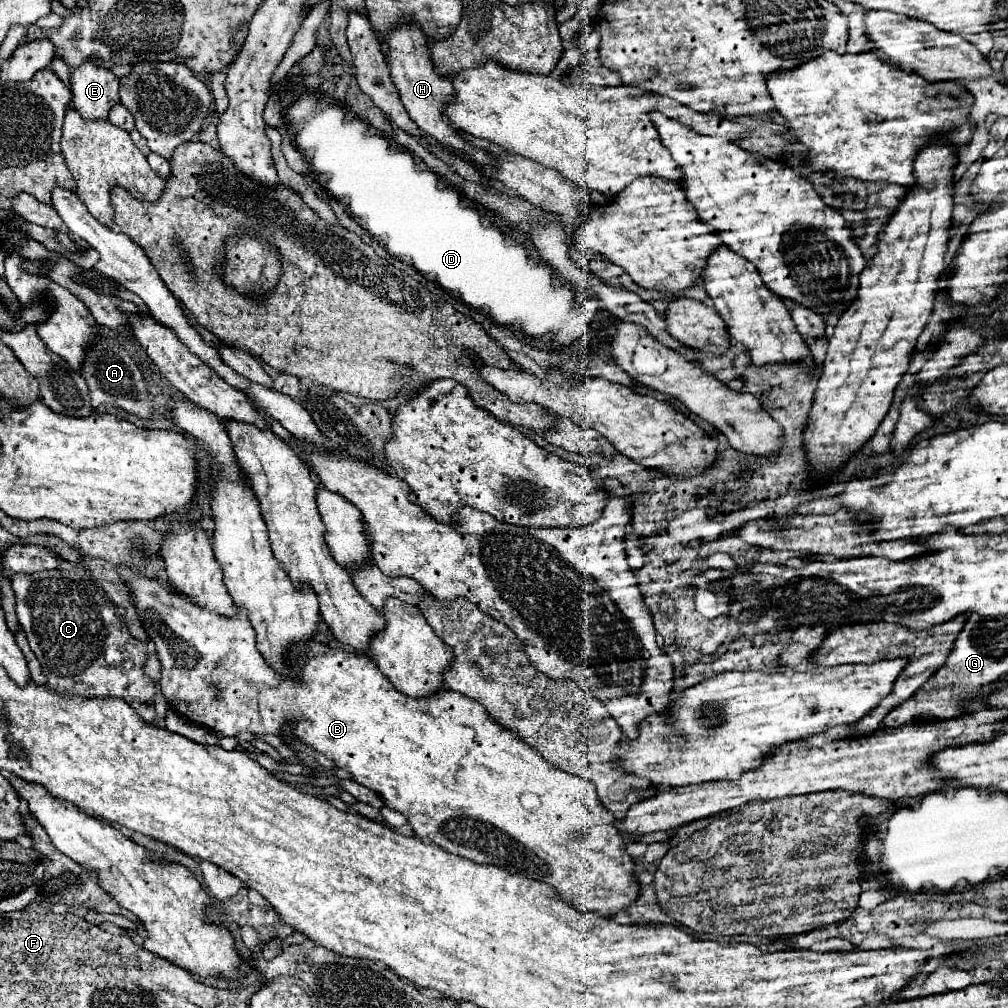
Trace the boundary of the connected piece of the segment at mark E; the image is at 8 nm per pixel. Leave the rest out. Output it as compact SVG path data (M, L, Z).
M93 58L81 62L81 66L71 68L71 92L73 106L83 118L107 118L113 104L117 104L119 78L105 66L97 66Z

